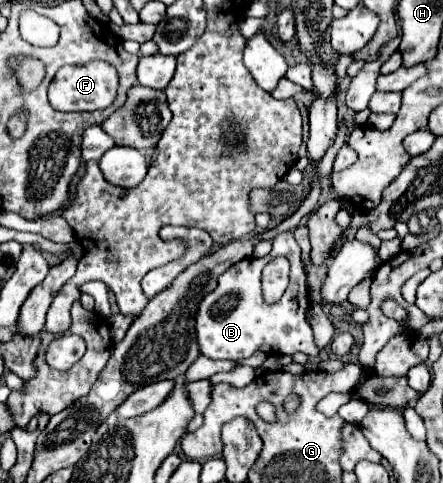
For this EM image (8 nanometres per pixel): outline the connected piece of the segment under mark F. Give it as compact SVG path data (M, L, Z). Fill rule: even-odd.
M90 61L88 65L66 65L50 83L48 99L58 111L98 111L112 105L118 89L118 75L106 61Z

